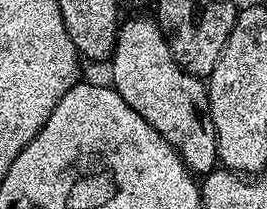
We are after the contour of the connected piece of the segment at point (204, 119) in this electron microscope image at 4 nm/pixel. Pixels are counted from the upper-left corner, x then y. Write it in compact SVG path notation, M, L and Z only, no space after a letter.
M153 17L130 18L118 28L118 42L108 59L112 66L114 91L172 148L177 150L182 163L195 176L205 176L219 165L216 148L216 128L210 115L207 83L189 72L173 58L162 27Z

